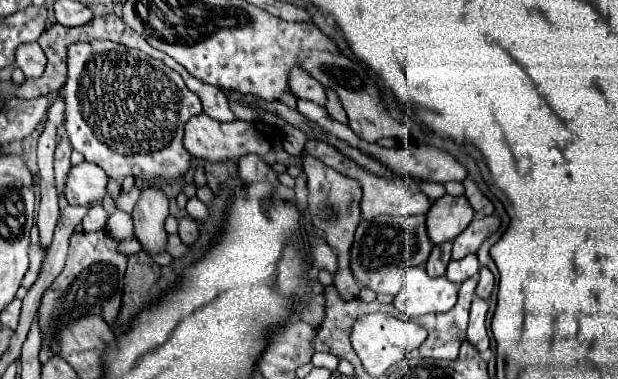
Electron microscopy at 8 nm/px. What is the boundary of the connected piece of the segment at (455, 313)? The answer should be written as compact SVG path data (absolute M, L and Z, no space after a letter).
M477 276L465 280L459 288L457 304L445 314L427 314L417 318L417 322L427 328L429 336L423 344L431 344L431 358L455 360L459 354L459 346L465 340L469 306L473 302L473 294L477 288Z

